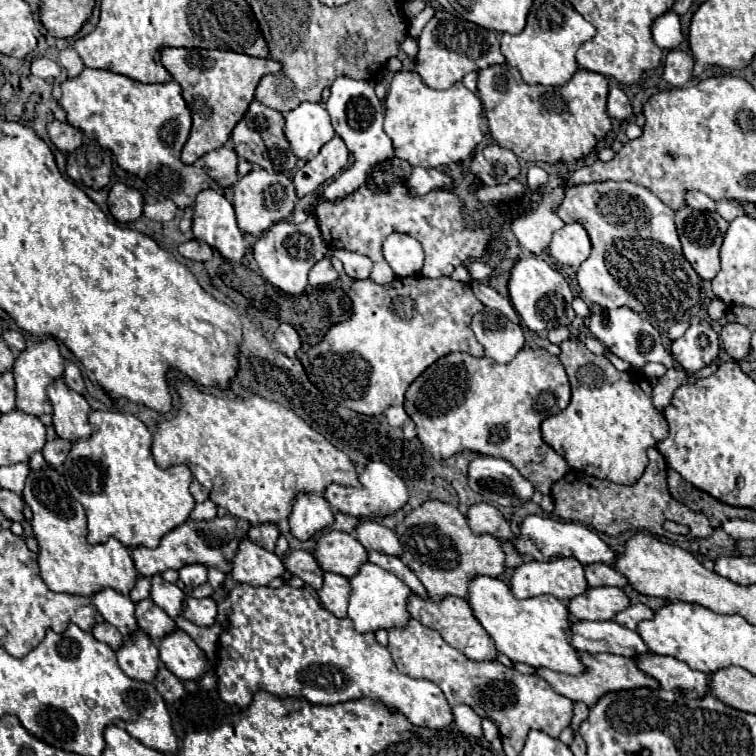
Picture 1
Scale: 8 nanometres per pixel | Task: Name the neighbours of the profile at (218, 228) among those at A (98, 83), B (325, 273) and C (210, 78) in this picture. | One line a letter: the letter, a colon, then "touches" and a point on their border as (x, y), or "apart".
A: touches (204, 190)
B: apart
C: apart

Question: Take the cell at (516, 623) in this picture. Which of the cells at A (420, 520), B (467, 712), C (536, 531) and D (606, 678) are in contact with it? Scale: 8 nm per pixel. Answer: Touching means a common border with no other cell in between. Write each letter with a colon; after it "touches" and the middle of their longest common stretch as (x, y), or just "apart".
A: touches (476, 576)
B: apart
C: apart
D: touches (565, 672)

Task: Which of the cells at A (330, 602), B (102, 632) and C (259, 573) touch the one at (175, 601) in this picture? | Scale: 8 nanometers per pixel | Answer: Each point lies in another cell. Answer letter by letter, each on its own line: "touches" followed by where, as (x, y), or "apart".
A: apart
B: apart
C: apart

